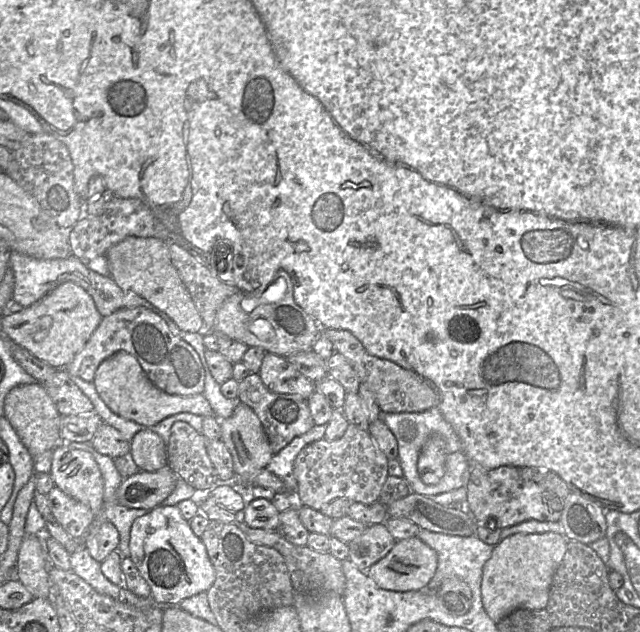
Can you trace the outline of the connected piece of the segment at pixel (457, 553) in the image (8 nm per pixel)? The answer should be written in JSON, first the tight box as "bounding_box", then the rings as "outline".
{"bounding_box":[417,528,494,596],"outline":[[[420,528],[417,536],[434,549],[438,557],[438,566],[434,577],[428,583],[428,591],[438,591],[445,580],[457,578],[470,587],[472,596],[479,596],[478,587],[482,581],[483,566],[491,557],[494,546],[483,542],[476,534],[470,537],[452,536]]]}

